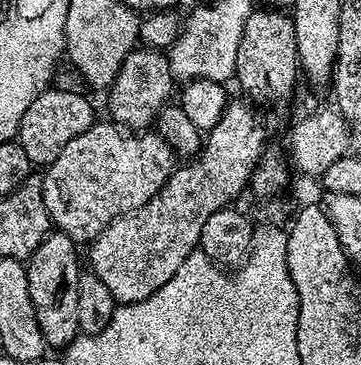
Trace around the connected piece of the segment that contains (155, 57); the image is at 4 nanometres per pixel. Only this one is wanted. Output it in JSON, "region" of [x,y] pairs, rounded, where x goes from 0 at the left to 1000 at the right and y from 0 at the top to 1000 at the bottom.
{"region":[[[374,132],[352,151],[338,170],[319,219],[302,236],[294,260],[294,279],[305,288],[302,321],[313,326],[324,342],[346,351],[360,362],[404,362],[429,342],[438,312],[474,277],[471,255],[488,238],[488,216],[479,197],[471,192],[471,162],[446,134],[438,132]]]}

